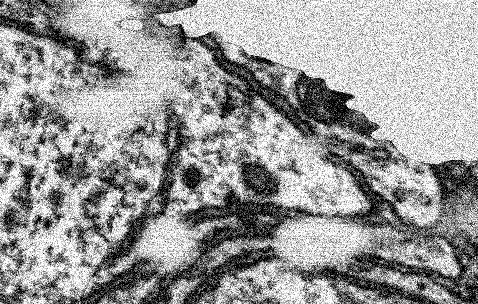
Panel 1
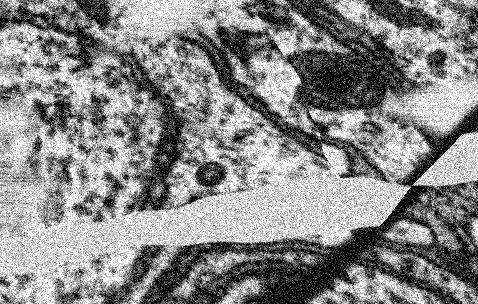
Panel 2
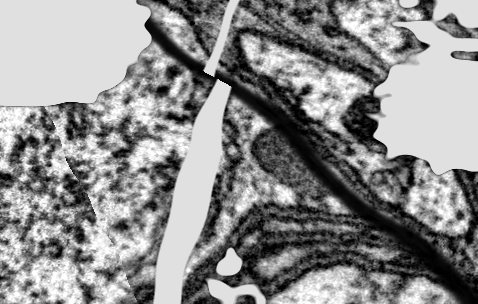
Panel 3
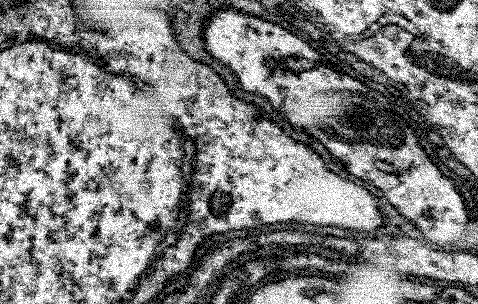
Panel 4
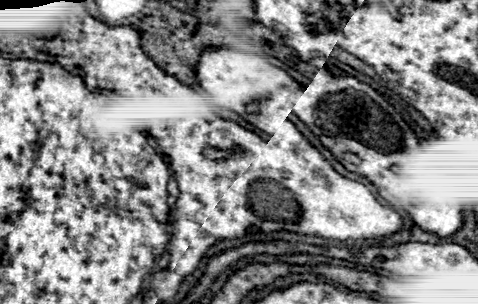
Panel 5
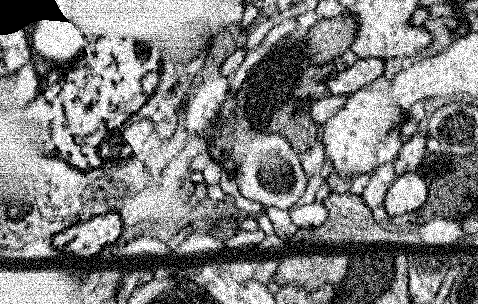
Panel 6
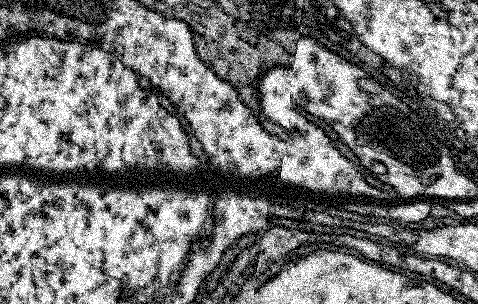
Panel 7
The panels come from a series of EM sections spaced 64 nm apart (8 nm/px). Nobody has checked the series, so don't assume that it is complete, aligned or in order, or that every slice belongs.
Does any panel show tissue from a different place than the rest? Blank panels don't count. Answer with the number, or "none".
6

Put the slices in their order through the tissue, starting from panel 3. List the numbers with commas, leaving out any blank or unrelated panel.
3, 7, 5, 1, 4, 2

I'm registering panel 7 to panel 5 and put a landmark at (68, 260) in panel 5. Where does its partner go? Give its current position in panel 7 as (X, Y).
(105, 214)

